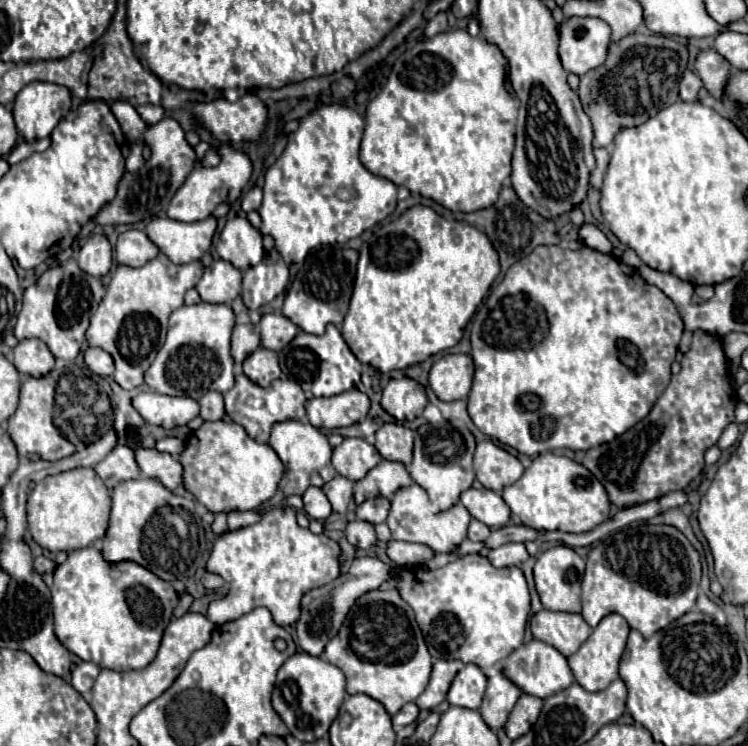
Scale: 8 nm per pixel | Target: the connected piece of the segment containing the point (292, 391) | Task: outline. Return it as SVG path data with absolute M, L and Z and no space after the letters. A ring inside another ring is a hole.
M244 373L236 375L236 383L230 391L224 393L224 403L226 403L226 415L242 425L246 429L246 433L258 441L258 443L266 443L270 437L270 427L278 421L286 421L286 419L296 419L296 421L306 421L306 411L304 411L304 401L306 395L300 389L300 385L296 385L290 379L278 379L274 381L270 387L260 387L256 383L252 383Z

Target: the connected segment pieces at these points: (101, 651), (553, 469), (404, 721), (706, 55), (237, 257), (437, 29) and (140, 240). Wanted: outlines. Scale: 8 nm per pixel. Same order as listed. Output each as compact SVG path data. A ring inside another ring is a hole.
M90 545L84 549L76 549L68 553L68 559L56 567L54 571L54 585L52 585L52 615L54 615L54 633L60 639L60 643L78 655L82 661L92 661L100 669L112 669L112 671L138 671L144 669L154 657L162 641L162 633L166 625L170 623L170 617L174 613L174 607L178 605L178 593L172 587L172 583L162 581L152 571L144 569L138 563L122 561L122 563L109 563L102 559L102 553ZM128 597L134 597L134 601L146 601L144 613L136 613L132 607L134 601Z
M552 453L536 457L524 475L504 489L502 497L510 507L512 521L534 529L586 533L610 517L610 501L604 485L584 465Z
M406 703L394 717L392 717L392 723L394 725L410 725L412 721L416 721L418 717L418 707L414 703Z
M706 49L696 55L696 71L704 87L714 97L720 97L720 85L724 85L724 77L732 73L732 67L728 65L728 61L724 61L724 57L720 57L720 53L716 53L714 49Z
M234 217L222 229L216 251L224 261L236 265L240 271L246 271L248 267L258 265L264 255L260 235L262 233L254 229L246 217Z
M441 11L436 14L431 20L427 22L427 25L423 31L423 36L425 38L431 38L434 35L444 32L448 29L448 20L446 13Z
M130 229L118 235L116 243L116 261L128 267L142 267L154 259L160 249L148 239L144 231Z

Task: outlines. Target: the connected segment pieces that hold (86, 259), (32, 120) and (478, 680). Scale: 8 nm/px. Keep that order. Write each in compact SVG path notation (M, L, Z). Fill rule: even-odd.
M92 233L84 239L78 253L78 265L94 277L104 277L110 271L112 247L102 233Z
M34 81L16 95L12 115L22 137L32 143L50 137L70 105L70 91L64 85Z
M468 663L452 681L448 703L468 709L478 709L486 691L486 675L474 663Z

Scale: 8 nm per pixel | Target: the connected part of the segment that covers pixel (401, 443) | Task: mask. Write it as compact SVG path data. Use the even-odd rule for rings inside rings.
M384 423L376 431L374 447L384 459L400 461L408 467L412 463L412 441L414 441L414 431L398 423Z

